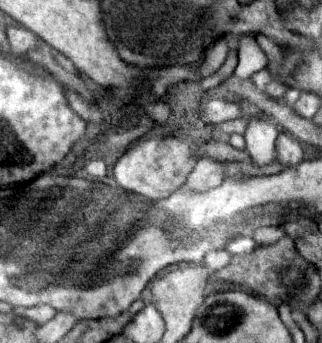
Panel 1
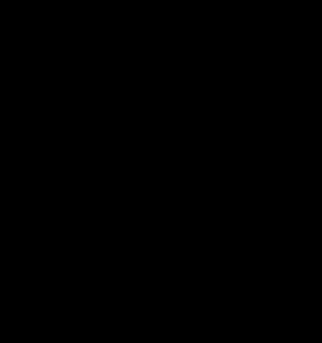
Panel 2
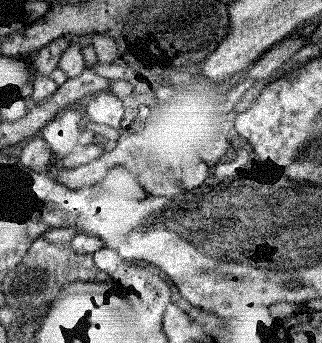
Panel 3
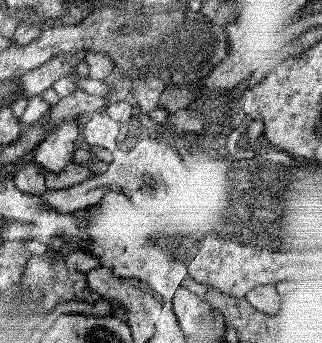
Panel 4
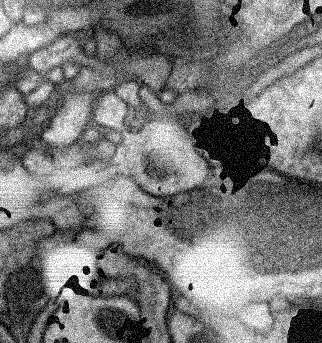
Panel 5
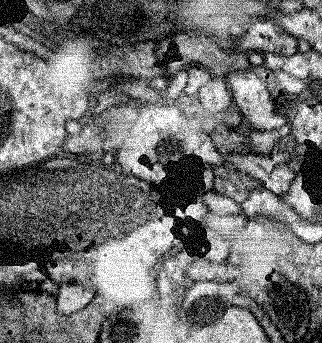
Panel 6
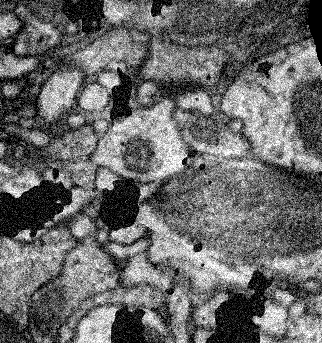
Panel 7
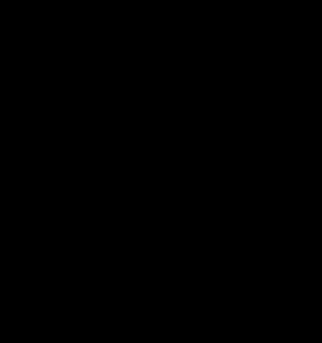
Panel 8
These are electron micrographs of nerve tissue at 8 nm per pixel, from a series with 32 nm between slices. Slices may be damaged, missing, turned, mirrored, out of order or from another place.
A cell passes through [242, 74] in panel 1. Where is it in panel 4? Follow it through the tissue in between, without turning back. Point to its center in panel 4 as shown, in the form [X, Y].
[65, 86]

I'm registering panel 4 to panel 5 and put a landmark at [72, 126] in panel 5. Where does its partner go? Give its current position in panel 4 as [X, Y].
[65, 146]

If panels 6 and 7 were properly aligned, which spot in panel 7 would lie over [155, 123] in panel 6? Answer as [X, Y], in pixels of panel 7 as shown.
[151, 124]

